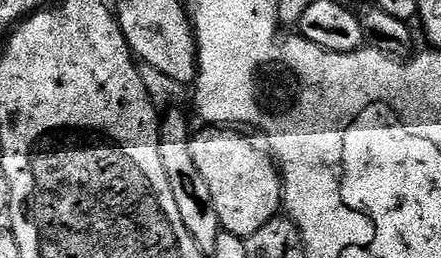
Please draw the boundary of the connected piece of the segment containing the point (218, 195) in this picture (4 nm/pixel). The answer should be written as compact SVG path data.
M201 127L198 133L196 130L192 134L191 140L195 163L199 163L199 171L211 186L215 211L219 211L219 223L224 232L250 237L282 212L281 170L269 148L268 137L237 127Z

